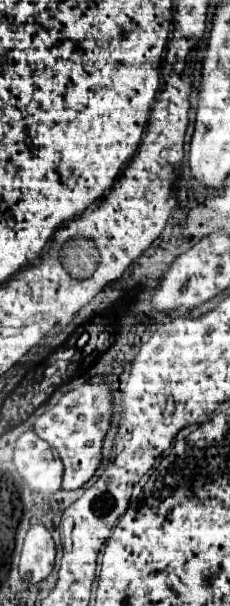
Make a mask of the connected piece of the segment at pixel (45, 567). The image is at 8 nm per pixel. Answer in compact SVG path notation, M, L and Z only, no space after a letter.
M34 525L24 541L22 559L20 559L20 575L28 583L38 583L46 579L54 567L56 547L50 531L44 525Z

